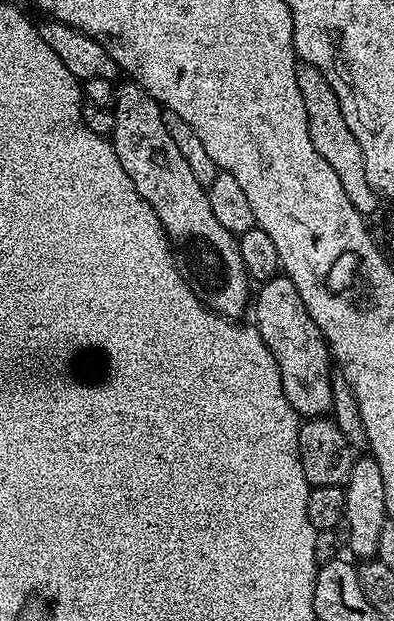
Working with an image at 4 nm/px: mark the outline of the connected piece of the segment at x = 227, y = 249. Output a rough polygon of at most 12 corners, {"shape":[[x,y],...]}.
{"shape":[[139,83],[113,88],[112,142],[198,300],[237,320],[252,280]]}

